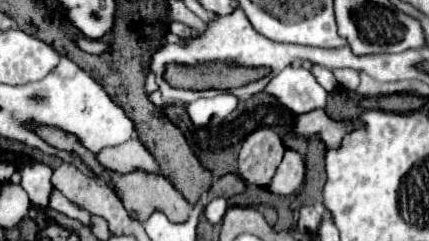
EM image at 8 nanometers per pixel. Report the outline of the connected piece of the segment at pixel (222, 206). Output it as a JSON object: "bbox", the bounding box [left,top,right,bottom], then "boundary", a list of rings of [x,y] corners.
{"bbox":[205,198,229,224],"boundary":[[[215,198],[213,202],[207,204],[207,208],[205,208],[205,216],[207,216],[207,220],[209,220],[211,224],[217,224],[217,222],[223,220],[223,214],[225,214],[227,208],[229,208],[229,206],[227,206],[225,198]]]}

